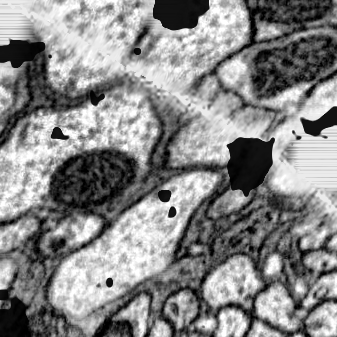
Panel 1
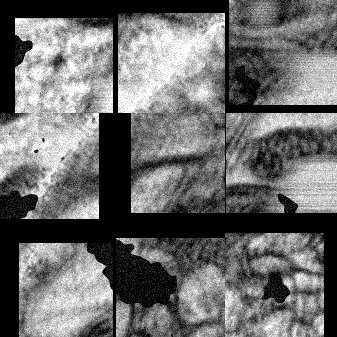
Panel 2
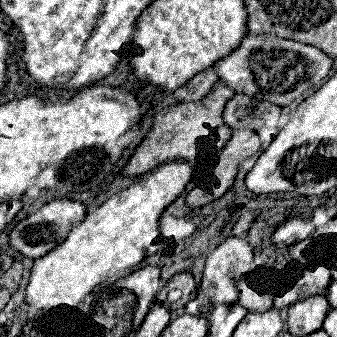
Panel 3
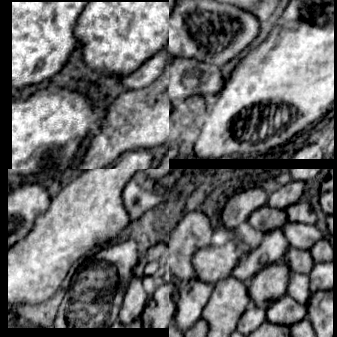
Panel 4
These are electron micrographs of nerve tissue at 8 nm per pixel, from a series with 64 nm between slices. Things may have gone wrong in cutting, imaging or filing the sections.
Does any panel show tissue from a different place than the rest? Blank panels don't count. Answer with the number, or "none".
none

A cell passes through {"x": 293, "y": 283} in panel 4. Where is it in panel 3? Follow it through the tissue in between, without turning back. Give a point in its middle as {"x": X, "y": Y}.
{"x": 334, "y": 322}

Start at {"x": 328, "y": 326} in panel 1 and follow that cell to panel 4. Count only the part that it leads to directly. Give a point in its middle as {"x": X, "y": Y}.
{"x": 271, "y": 283}

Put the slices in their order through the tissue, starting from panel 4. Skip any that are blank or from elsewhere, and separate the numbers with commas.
4, 3, 2, 1

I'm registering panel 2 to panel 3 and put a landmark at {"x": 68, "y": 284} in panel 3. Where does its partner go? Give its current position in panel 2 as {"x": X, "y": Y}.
{"x": 54, "y": 321}

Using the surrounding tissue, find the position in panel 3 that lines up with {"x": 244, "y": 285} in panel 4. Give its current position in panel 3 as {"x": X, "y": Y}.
{"x": 273, "y": 312}

